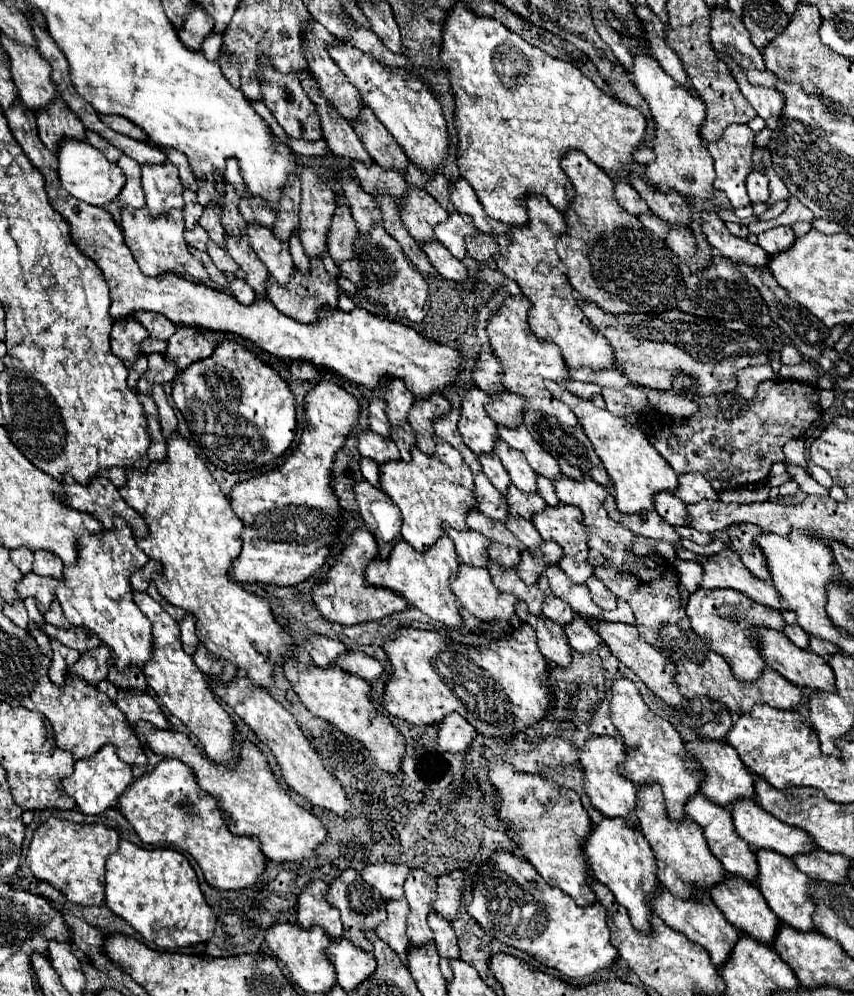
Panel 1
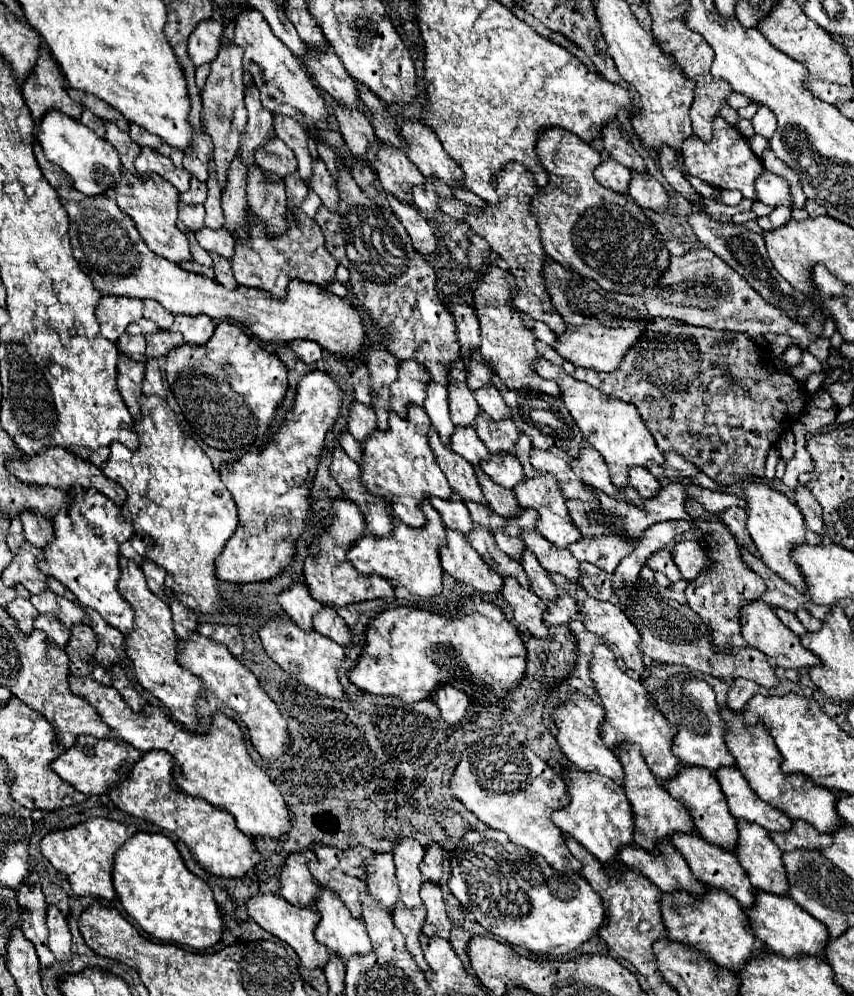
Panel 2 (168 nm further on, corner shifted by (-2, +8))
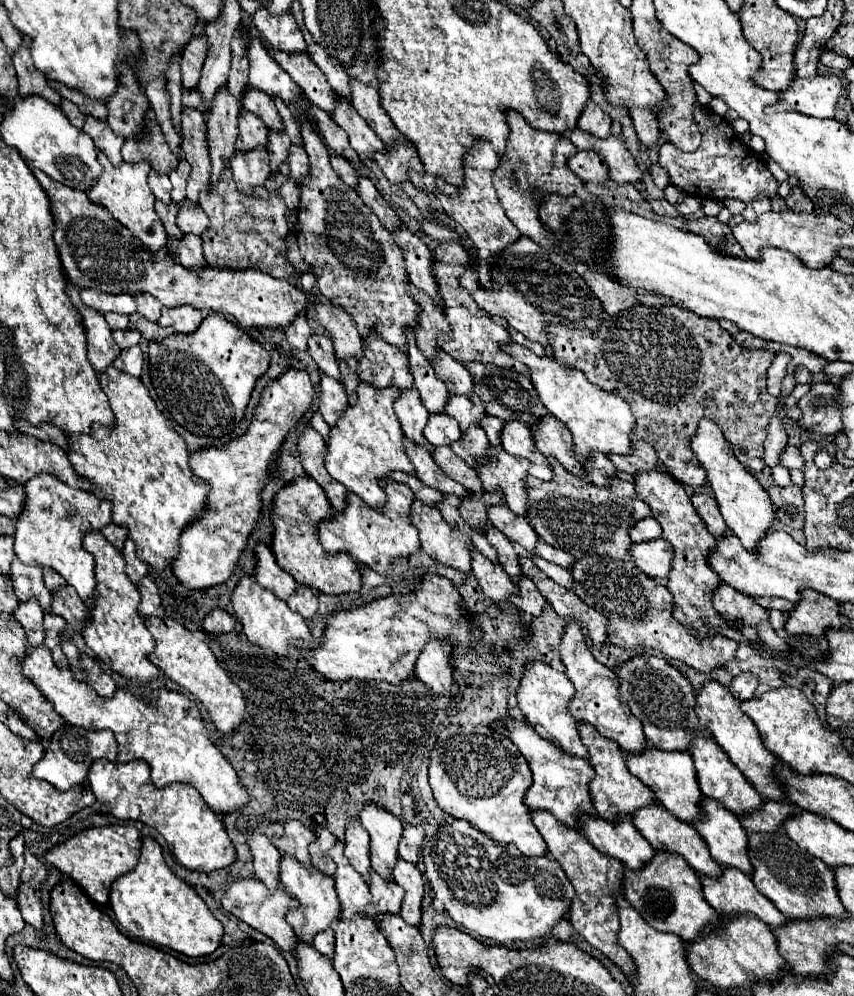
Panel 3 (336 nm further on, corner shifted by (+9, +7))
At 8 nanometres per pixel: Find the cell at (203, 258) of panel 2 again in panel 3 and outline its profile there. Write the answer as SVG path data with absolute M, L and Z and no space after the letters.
M156 202L156 212L158 212L158 216L160 216L160 220L162 220L164 228L166 228L166 232L168 232L172 238L182 240L184 234L182 234L182 230L176 226L176 214L178 214L176 206L168 206L168 204L162 204L162 202Z

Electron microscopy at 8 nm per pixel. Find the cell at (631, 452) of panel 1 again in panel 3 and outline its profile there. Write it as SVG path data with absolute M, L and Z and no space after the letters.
M508 344L504 350L508 350L512 358L524 362L530 368L530 378L538 390L540 400L572 432L574 438L572 448L580 464L586 464L594 450L602 454L632 454L630 436L634 432L634 416L626 400L622 400L618 394L600 390L598 386L590 384L580 370L564 368L550 356L540 358L532 350L518 344Z

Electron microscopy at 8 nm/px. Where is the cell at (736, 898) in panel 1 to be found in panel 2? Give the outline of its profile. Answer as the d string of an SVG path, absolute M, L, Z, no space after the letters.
M695 831L693 833L675 833L669 837L671 845L685 857L687 865L691 867L693 875L707 887L719 887L727 893L731 893L743 907L749 907L753 903L753 893L751 893L751 883L743 867L739 865L737 857L731 851L723 851L719 845L707 843L703 837L699 837Z

